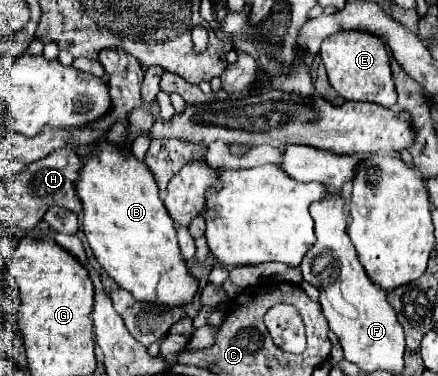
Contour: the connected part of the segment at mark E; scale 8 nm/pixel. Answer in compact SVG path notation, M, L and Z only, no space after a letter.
M338 31L322 41L320 57L328 71L330 85L346 101L370 101L382 107L392 107L396 103L390 55L382 37L366 31Z

